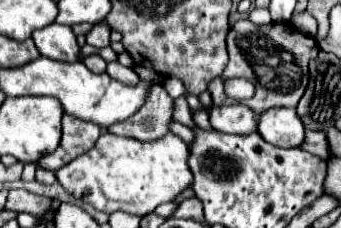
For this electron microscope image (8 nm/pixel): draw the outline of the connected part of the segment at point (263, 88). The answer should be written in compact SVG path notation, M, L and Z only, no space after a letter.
M248 18L236 20L236 24L228 30L226 36L226 48L228 48L228 66L224 72L214 78L208 84L208 92L212 94L212 102L216 106L226 106L230 104L230 98L224 94L224 82L228 78L248 78L256 94L250 100L242 100L254 114L262 114L268 108L296 108L298 100L302 98L306 84L308 84L308 60L314 58L320 48L314 38L298 32L292 24L252 24Z

